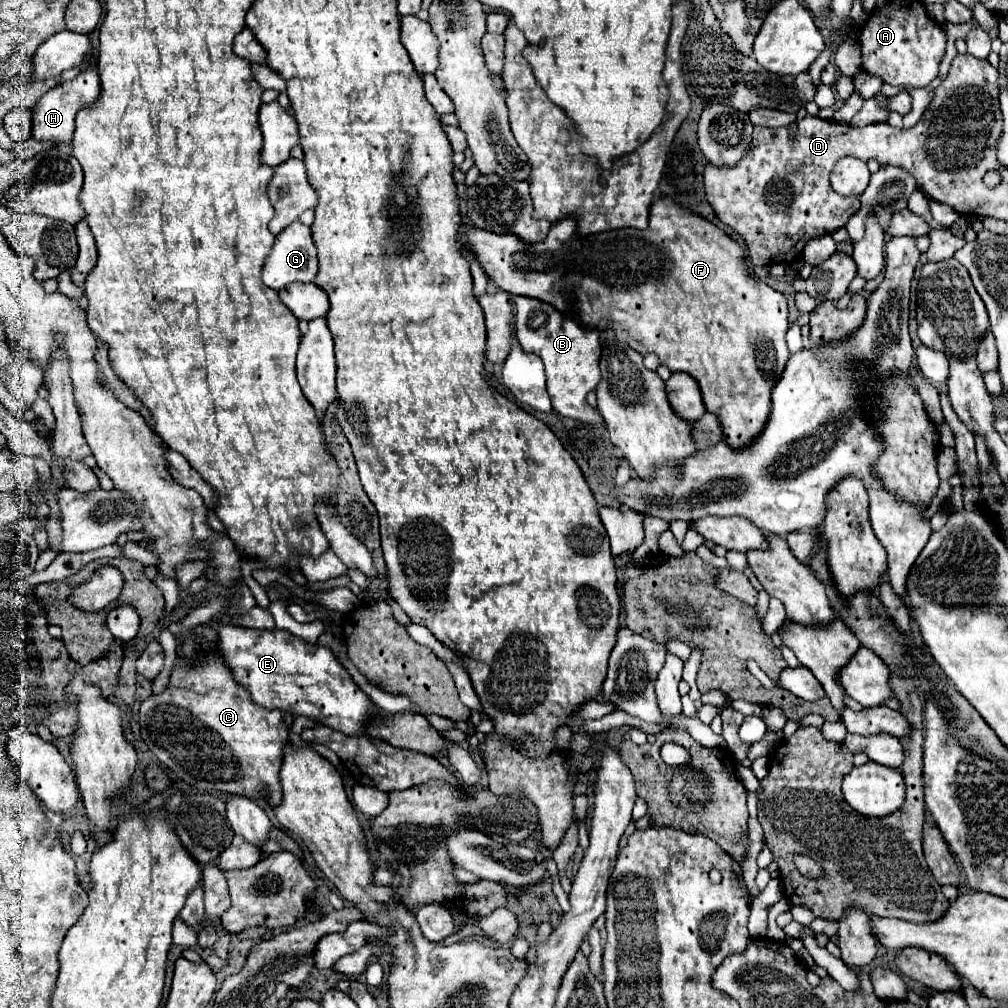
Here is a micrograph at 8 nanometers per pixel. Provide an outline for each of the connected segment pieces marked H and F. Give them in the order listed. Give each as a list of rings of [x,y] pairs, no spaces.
[[[82,70],[74,80],[66,80],[48,90],[32,108],[32,138],[48,142],[70,144],[74,136],[74,116],[82,106],[92,104],[100,94],[100,80],[96,70]]]
[[[658,198],[652,208],[650,208],[650,224],[644,232],[636,232],[636,236],[586,236],[586,238],[576,238],[576,222],[574,218],[566,218],[560,220],[556,224],[552,224],[548,238],[544,242],[538,244],[530,244],[524,246],[524,242],[520,242],[516,236],[512,234],[492,234],[486,230],[478,230],[478,228],[468,228],[466,234],[460,236],[460,244],[464,252],[470,252],[476,256],[478,264],[482,266],[484,274],[488,276],[488,280],[496,286],[502,288],[514,296],[528,296],[528,298],[536,298],[542,302],[552,304],[556,310],[560,312],[568,312],[570,304],[576,306],[576,314],[580,318],[580,322],[598,328],[598,330],[606,330],[612,328],[616,332],[616,336],[620,340],[626,340],[630,344],[630,348],[634,348],[636,352],[640,352],[642,356],[646,356],[648,352],[658,354],[660,364],[668,366],[670,372],[686,372],[692,378],[696,378],[700,390],[702,390],[702,400],[706,406],[706,412],[712,412],[720,418],[720,426],[722,426],[722,434],[724,434],[724,442],[728,442],[730,446],[734,446],[734,450],[740,450],[740,446],[746,446],[748,442],[752,442],[752,438],[756,438],[756,434],[760,434],[760,430],[764,430],[764,422],[768,422],[768,410],[772,410],[772,386],[776,384],[776,378],[780,378],[780,374],[784,372],[784,366],[790,358],[790,350],[786,346],[786,330],[788,330],[788,308],[786,308],[786,298],[784,294],[772,290],[768,284],[754,280],[746,268],[746,258],[744,258],[744,250],[740,248],[738,242],[734,242],[732,238],[728,238],[718,226],[714,226],[712,222],[680,208],[678,204],[674,204],[670,198]]]

